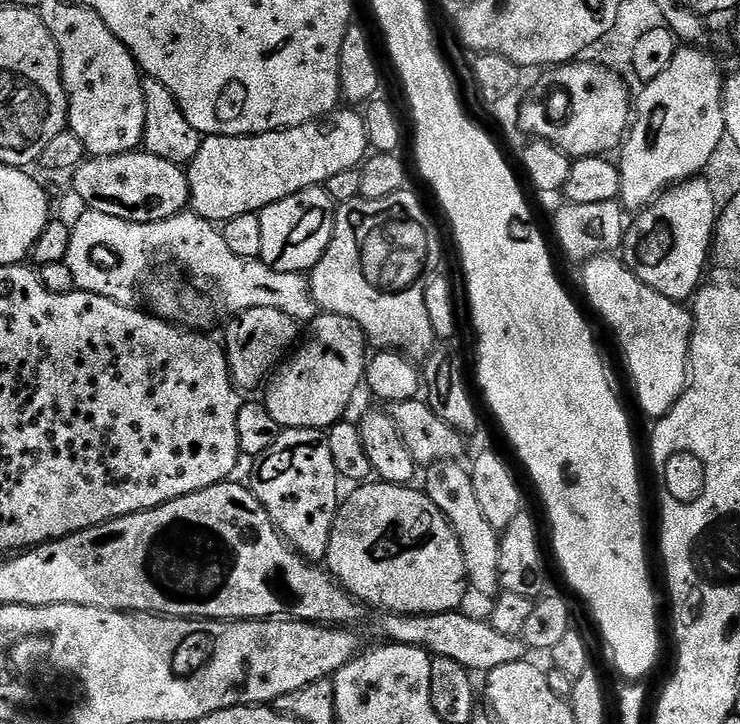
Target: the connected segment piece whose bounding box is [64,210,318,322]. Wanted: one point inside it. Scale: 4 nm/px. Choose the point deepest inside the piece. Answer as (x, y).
(108, 256)

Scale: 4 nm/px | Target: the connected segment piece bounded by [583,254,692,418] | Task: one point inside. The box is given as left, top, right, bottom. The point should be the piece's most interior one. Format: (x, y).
(655, 332)

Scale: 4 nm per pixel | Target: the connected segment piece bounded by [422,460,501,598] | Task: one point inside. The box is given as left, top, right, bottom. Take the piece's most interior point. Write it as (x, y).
(447, 484)

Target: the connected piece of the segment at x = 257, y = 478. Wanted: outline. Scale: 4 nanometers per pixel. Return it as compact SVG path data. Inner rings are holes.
M292 428L281 431L277 442L255 457L252 468L252 492L270 514L276 528L296 551L311 563L321 563L329 548L329 538L332 536L333 518L340 505L338 486L340 479L331 457L330 442L327 433L318 428Z

